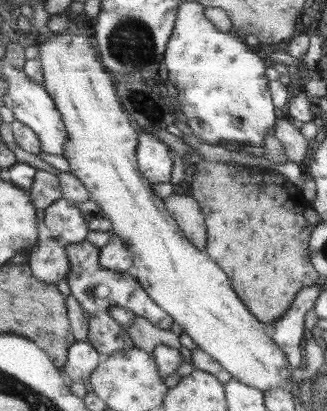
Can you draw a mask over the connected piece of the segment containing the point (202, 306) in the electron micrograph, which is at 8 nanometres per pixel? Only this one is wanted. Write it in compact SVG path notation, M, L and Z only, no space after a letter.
M84 28L80 30L66 30L64 29L61 33L56 32L53 37L50 37L42 46L40 46L40 54L38 57L43 64L45 72L45 87L50 93L50 96L54 97L55 103L57 104L58 110L63 114L65 125L69 130L68 144L66 144L66 155L64 158L69 164L69 169L72 174L76 175L77 178L86 186L86 189L90 191L91 198L94 199L104 212L110 221L113 223L113 232L121 236L123 241L127 244L130 252L133 254L134 264L138 270L137 280L139 284L146 290L150 298L153 298L166 312L169 312L174 318L175 322L182 327L184 333L188 334L195 342L195 344L210 353L210 356L214 357L230 374L233 378L248 384L266 393L267 390L274 390L275 388L283 388L284 390L294 389L298 390L298 384L296 380L293 380L293 364L290 364L287 352L274 340L272 332L267 324L264 324L261 320L258 320L257 316L254 316L253 312L246 306L238 294L234 292L233 285L230 284L230 278L226 276L226 272L214 262L212 256L210 256L206 250L201 250L185 235L185 232L178 227L178 222L170 215L168 208L166 207L165 199L158 197L158 194L154 193L153 184L150 183L143 175L139 166L138 160L138 144L140 134L138 134L138 128L132 126L132 118L130 114L122 108L120 100L118 100L118 92L116 92L116 80L112 80L112 76L106 72L104 68L105 64L100 62L96 50L92 48L92 38L86 34Z

